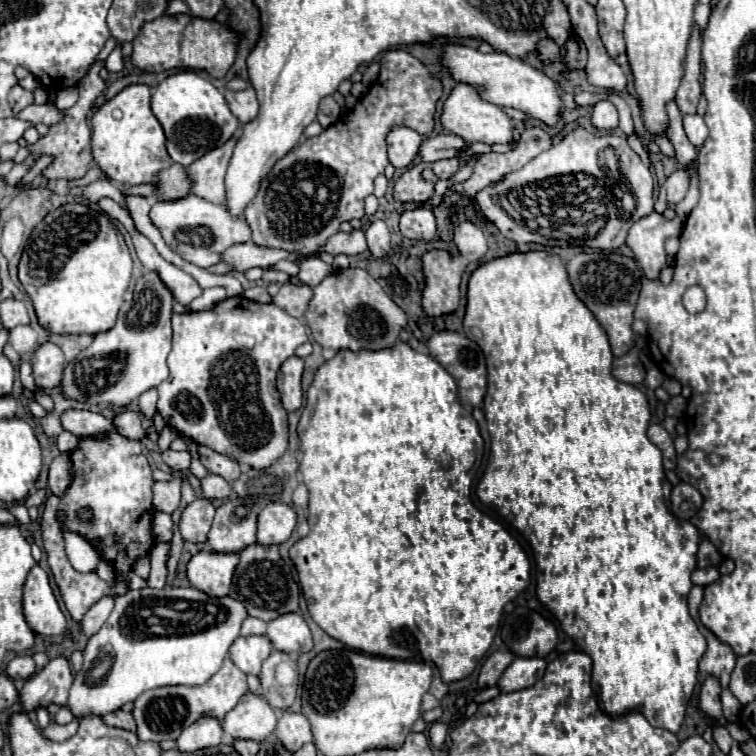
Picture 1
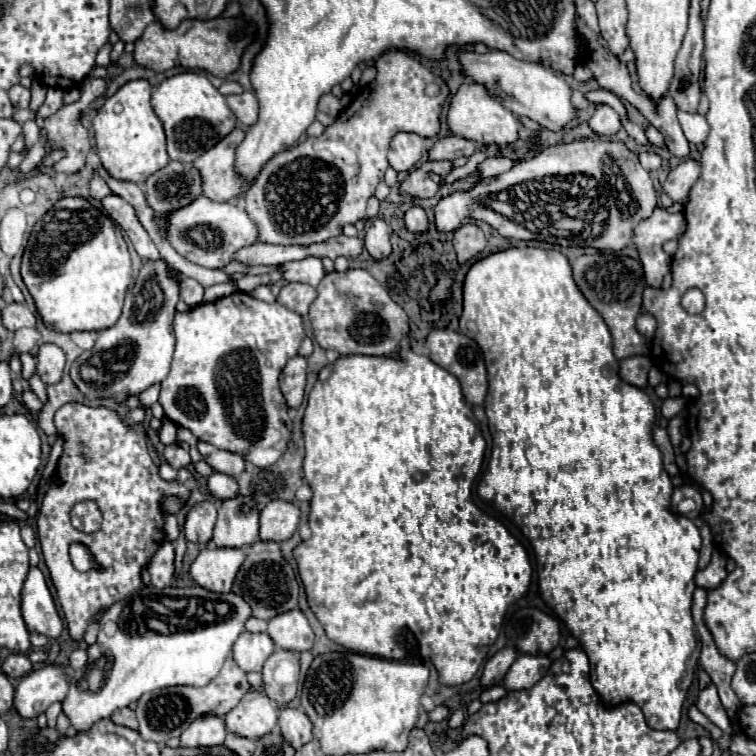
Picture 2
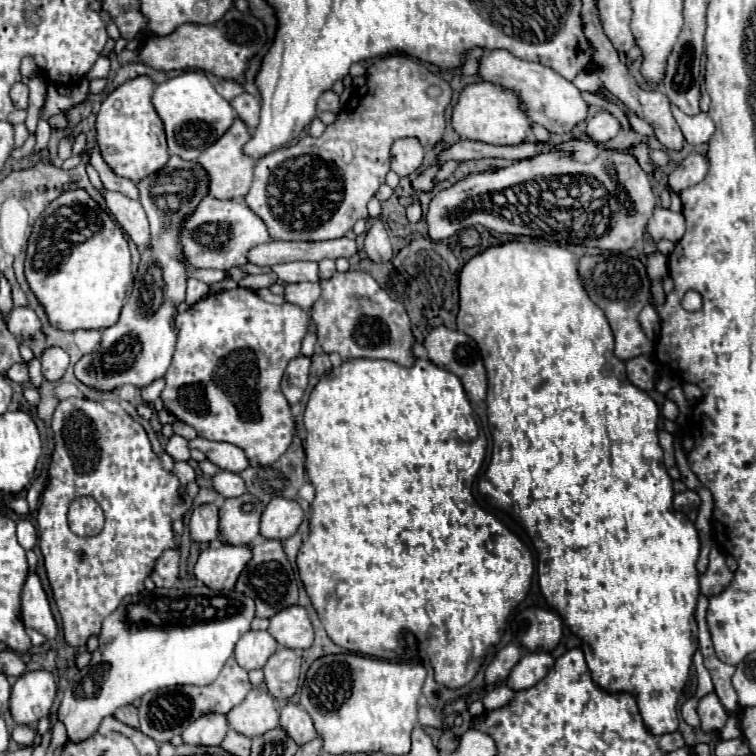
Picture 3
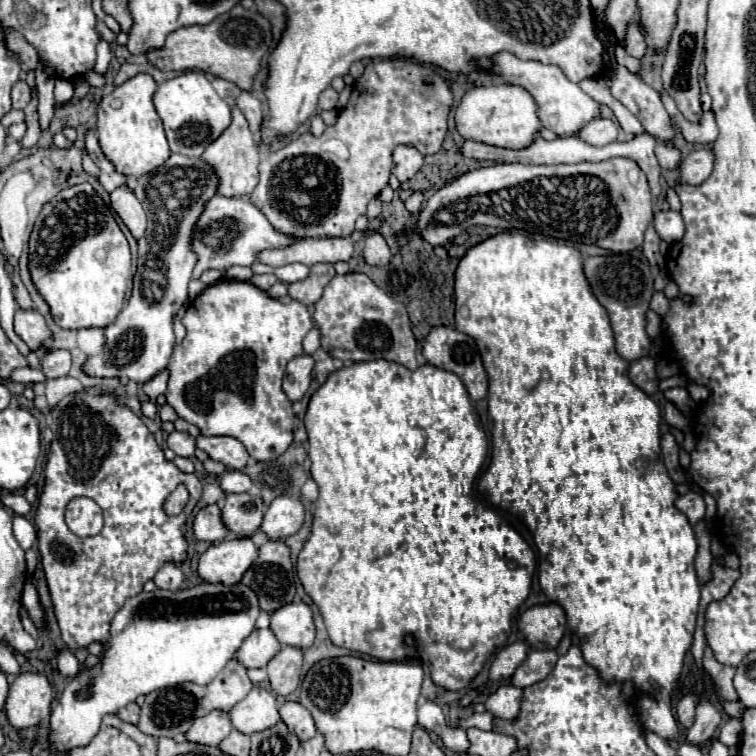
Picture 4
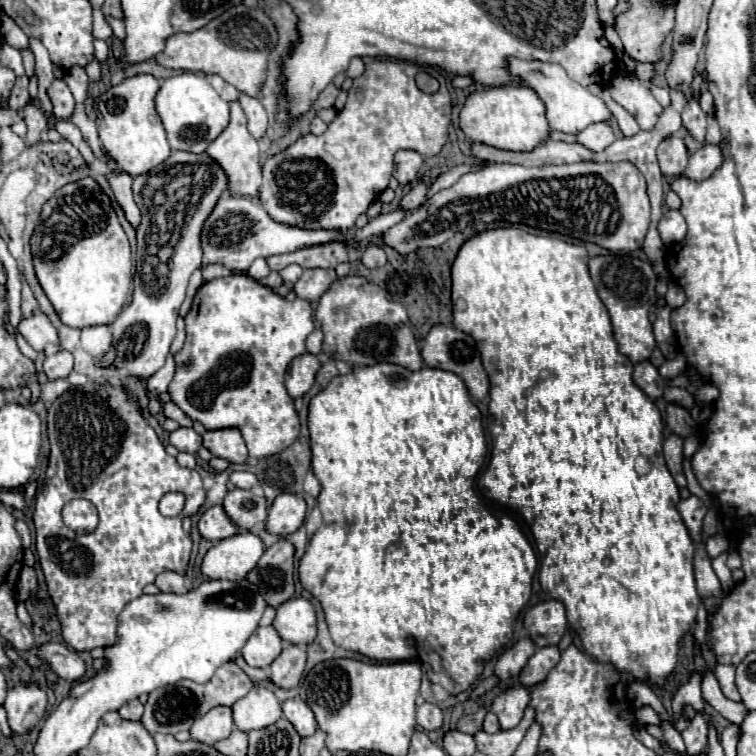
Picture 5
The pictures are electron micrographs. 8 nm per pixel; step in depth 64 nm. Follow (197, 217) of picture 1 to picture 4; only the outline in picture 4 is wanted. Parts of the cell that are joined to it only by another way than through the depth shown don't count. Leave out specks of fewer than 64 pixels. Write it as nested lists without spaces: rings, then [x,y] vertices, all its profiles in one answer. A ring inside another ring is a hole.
[[[214,196],[206,202],[206,208],[202,210],[202,216],[198,218],[198,224],[194,226],[192,236],[192,248],[198,256],[198,262],[194,266],[194,278],[198,278],[204,270],[216,268],[216,270],[228,270],[232,266],[252,266],[256,254],[264,248],[284,248],[292,244],[294,238],[286,236],[270,226],[266,216],[248,200],[248,198],[226,198],[226,196]]]

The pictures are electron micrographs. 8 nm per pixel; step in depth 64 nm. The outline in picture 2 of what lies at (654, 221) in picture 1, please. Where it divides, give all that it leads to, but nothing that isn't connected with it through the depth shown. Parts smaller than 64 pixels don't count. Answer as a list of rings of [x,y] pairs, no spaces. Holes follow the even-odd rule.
[[[656,208],[650,218],[634,228],[632,242],[640,254],[644,278],[650,286],[660,288],[664,274],[670,272],[670,256],[663,250],[664,242],[680,238],[684,228],[684,214],[670,214],[664,208]]]

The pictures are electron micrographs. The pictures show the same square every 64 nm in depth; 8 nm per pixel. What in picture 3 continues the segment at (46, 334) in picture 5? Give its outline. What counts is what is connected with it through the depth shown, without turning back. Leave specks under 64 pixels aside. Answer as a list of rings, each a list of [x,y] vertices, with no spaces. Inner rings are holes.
[[[28,306],[12,308],[6,314],[6,326],[16,336],[34,336],[34,332],[40,332],[40,320]]]

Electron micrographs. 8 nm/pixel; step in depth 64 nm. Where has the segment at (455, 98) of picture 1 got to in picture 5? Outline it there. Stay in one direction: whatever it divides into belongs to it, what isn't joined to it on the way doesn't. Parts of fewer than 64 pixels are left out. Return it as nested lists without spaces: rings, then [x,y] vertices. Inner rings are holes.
[[[504,84],[472,92],[460,110],[460,128],[472,142],[484,142],[494,148],[526,152],[548,140],[550,128],[546,108],[534,90],[522,84]]]

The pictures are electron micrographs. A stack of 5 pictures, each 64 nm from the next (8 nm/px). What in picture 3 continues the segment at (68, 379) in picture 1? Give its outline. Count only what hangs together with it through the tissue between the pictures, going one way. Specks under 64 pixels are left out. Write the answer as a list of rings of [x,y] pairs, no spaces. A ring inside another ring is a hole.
[[[172,156],[162,170],[146,176],[138,184],[138,188],[140,202],[150,222],[152,248],[142,250],[134,290],[128,304],[124,306],[126,314],[122,308],[120,320],[114,326],[100,330],[100,352],[84,354],[76,362],[74,374],[84,386],[100,392],[110,392],[124,384],[132,384],[136,388],[142,388],[142,400],[146,404],[152,404],[164,390],[162,378],[172,362],[176,344],[172,322],[176,316],[176,308],[184,300],[186,292],[186,268],[182,264],[184,254],[178,246],[178,232],[182,220],[190,216],[198,202],[208,194],[208,176],[198,162],[186,162],[178,156]]]

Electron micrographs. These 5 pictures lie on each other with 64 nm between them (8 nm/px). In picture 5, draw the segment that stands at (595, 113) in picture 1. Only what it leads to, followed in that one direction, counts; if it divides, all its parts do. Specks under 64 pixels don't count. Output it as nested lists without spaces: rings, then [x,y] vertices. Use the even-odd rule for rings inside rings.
[[[600,122],[600,124],[592,124],[586,130],[578,132],[576,138],[586,148],[590,148],[594,152],[602,152],[604,148],[608,148],[616,140],[616,134],[608,122]]]

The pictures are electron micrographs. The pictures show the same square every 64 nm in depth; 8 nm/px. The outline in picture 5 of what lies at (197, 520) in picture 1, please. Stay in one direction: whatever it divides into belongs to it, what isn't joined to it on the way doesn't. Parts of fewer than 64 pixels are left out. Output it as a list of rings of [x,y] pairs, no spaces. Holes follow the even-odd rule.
[[[222,506],[208,508],[200,520],[198,520],[198,532],[206,540],[224,540],[234,534],[238,534],[238,528],[232,524],[232,520],[226,516]]]

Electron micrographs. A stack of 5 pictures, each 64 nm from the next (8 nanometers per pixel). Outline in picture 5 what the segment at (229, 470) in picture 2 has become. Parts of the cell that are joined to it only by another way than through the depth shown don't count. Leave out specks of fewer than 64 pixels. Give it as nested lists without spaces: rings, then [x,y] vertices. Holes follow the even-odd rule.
[[[234,428],[204,432],[202,444],[204,444],[204,448],[208,448],[212,452],[212,456],[224,458],[230,464],[244,464],[248,458],[246,444],[244,444],[240,432]]]

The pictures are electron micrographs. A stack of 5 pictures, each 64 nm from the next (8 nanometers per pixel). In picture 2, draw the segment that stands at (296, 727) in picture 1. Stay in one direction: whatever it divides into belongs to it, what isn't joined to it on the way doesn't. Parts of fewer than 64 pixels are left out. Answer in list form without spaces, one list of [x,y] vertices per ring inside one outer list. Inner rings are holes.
[[[282,708],[280,716],[278,716],[278,726],[280,732],[284,736],[284,740],[288,740],[292,744],[294,750],[302,748],[306,742],[310,742],[312,736],[312,722],[310,718],[298,708]]]

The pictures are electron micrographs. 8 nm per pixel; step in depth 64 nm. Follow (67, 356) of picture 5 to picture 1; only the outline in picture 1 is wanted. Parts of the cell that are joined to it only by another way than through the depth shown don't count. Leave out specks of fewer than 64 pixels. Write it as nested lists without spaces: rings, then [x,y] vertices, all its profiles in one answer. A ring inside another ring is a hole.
[[[44,342],[42,346],[36,348],[32,358],[32,376],[36,380],[36,386],[40,386],[42,390],[52,390],[60,386],[62,368],[64,368],[64,354],[56,344]]]

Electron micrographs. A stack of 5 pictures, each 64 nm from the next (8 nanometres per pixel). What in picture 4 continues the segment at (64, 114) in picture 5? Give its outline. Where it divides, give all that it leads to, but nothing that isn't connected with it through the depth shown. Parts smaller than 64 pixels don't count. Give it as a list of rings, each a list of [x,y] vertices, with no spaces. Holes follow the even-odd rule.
[[[58,80],[56,88],[54,88],[54,98],[56,98],[56,102],[58,102],[58,104],[64,104],[64,102],[68,102],[68,100],[72,98],[72,94],[74,94],[74,86],[72,86],[68,80]]]

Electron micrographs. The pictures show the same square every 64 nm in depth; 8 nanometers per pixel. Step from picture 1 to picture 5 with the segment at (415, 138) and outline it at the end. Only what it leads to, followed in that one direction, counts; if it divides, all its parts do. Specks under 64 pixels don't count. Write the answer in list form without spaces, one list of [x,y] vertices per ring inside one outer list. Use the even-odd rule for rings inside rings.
[[[398,150],[396,152],[396,156],[394,156],[394,164],[396,164],[394,178],[400,182],[400,186],[416,182],[416,176],[422,168],[422,162],[424,162],[424,158],[414,150]]]

